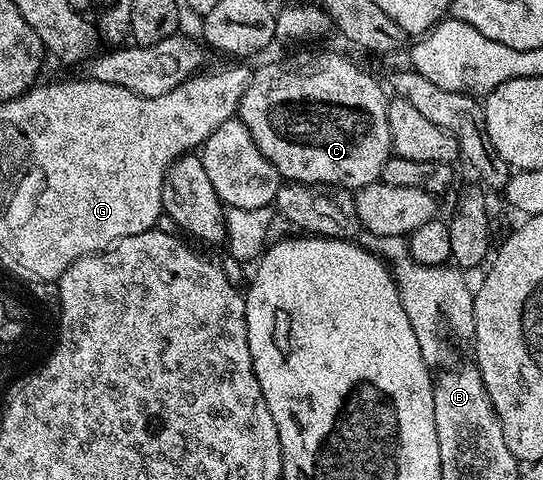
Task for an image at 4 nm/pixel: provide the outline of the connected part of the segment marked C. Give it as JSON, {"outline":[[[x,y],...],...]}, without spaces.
{"outline":[[[319,48],[256,69],[249,88],[245,88],[245,96],[239,101],[237,117],[249,128],[265,160],[277,168],[280,179],[301,182],[312,188],[342,188],[354,192],[380,181],[385,160],[393,157],[387,119],[389,94],[379,87],[373,75],[366,74],[345,55],[315,49]]]}

